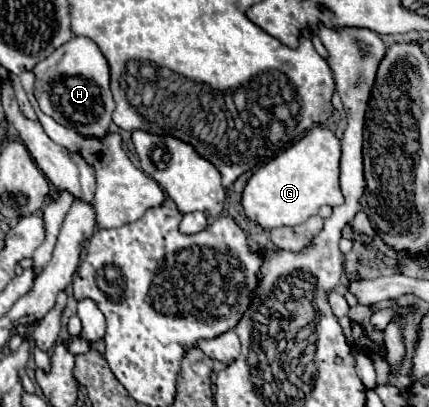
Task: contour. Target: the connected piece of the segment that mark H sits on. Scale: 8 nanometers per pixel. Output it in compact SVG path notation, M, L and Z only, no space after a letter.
M74 37L58 47L50 57L34 67L34 95L40 109L64 127L72 127L82 135L106 135L112 123L114 101L110 93L110 67L98 45L88 37Z

